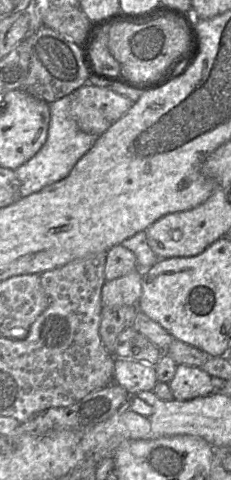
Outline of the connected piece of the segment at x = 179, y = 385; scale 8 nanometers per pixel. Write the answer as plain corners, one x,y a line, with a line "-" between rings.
177,365
173,379
168,383
177,401
188,401
214,392
211,376
201,368

